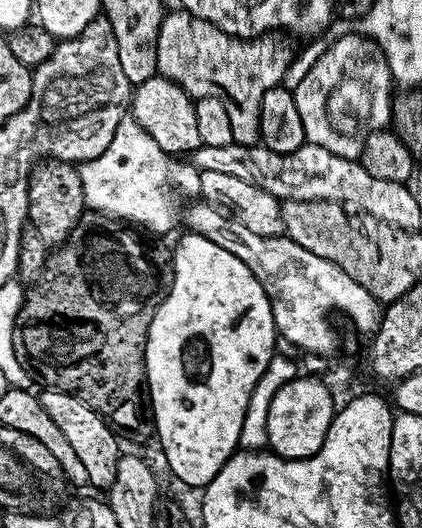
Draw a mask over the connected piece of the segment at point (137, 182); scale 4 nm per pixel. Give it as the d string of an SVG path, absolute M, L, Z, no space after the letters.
M126 116L118 124L118 132L114 132L110 148L106 148L106 152L94 160L79 163L78 169L84 205L89 211L106 214L125 224L145 226L152 234L168 234L175 228L176 222L178 226L176 202L168 191L175 184L176 177L180 177L182 189L192 192L200 189L200 171L187 161L175 160L162 152L146 128L139 126L131 116Z

